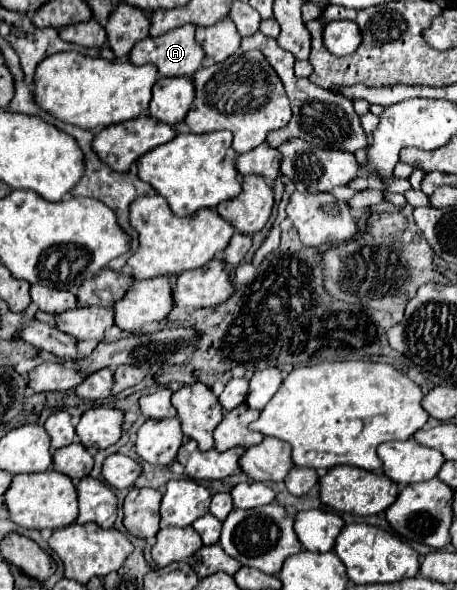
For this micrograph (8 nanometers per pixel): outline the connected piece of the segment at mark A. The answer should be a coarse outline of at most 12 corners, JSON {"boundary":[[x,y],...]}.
{"boundary":[[194,25],[146,37],[130,51],[164,77],[194,75],[204,59]]}

